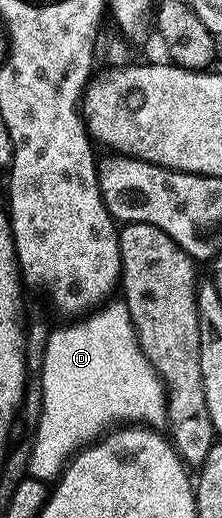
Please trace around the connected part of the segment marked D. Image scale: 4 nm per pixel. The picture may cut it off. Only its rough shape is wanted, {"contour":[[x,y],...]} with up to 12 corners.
{"contour":[[127,305],[50,330],[29,458],[56,480],[118,425],[166,422]]}

